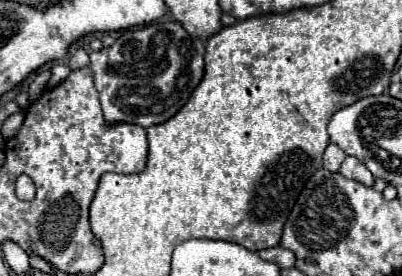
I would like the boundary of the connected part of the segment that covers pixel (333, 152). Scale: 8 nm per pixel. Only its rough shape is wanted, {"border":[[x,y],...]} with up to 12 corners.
{"border":[[335,143],[323,153],[323,167],[339,171],[347,155]]}

